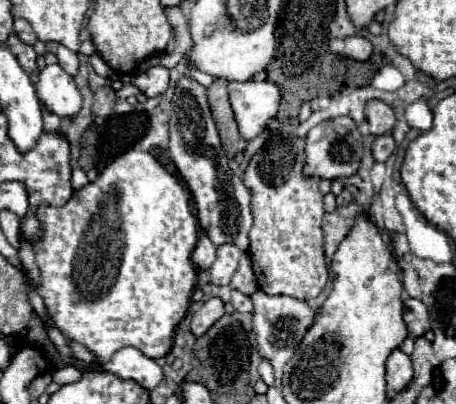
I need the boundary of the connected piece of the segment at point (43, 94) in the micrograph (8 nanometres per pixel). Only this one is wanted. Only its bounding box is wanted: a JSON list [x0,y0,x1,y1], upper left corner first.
[35,64,81,116]

